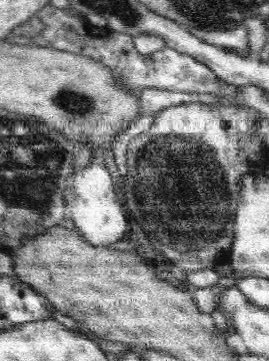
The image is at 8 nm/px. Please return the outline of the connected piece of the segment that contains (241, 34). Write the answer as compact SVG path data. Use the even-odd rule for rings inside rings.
M237 25L227 29L215 29L213 31L193 27L187 27L187 29L195 37L199 37L199 39L218 47L239 52L244 52L248 49L249 33L248 28L244 25Z

